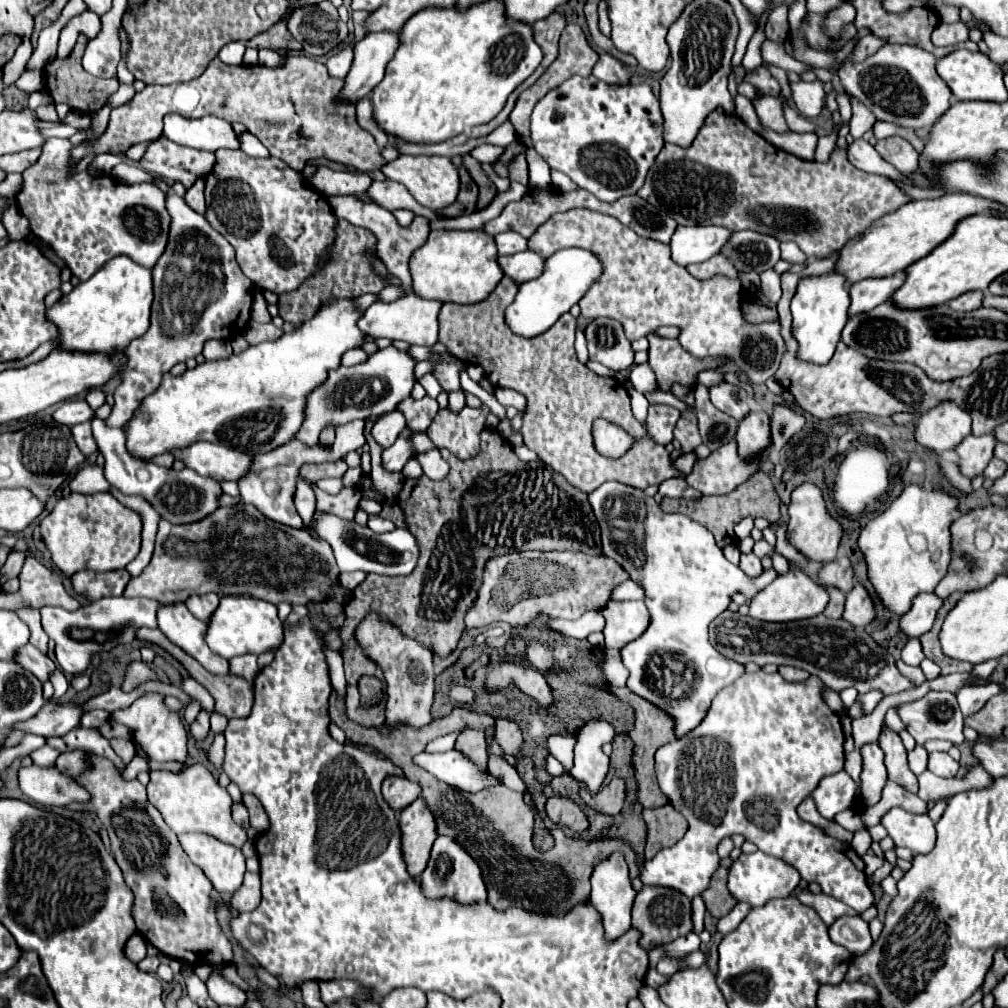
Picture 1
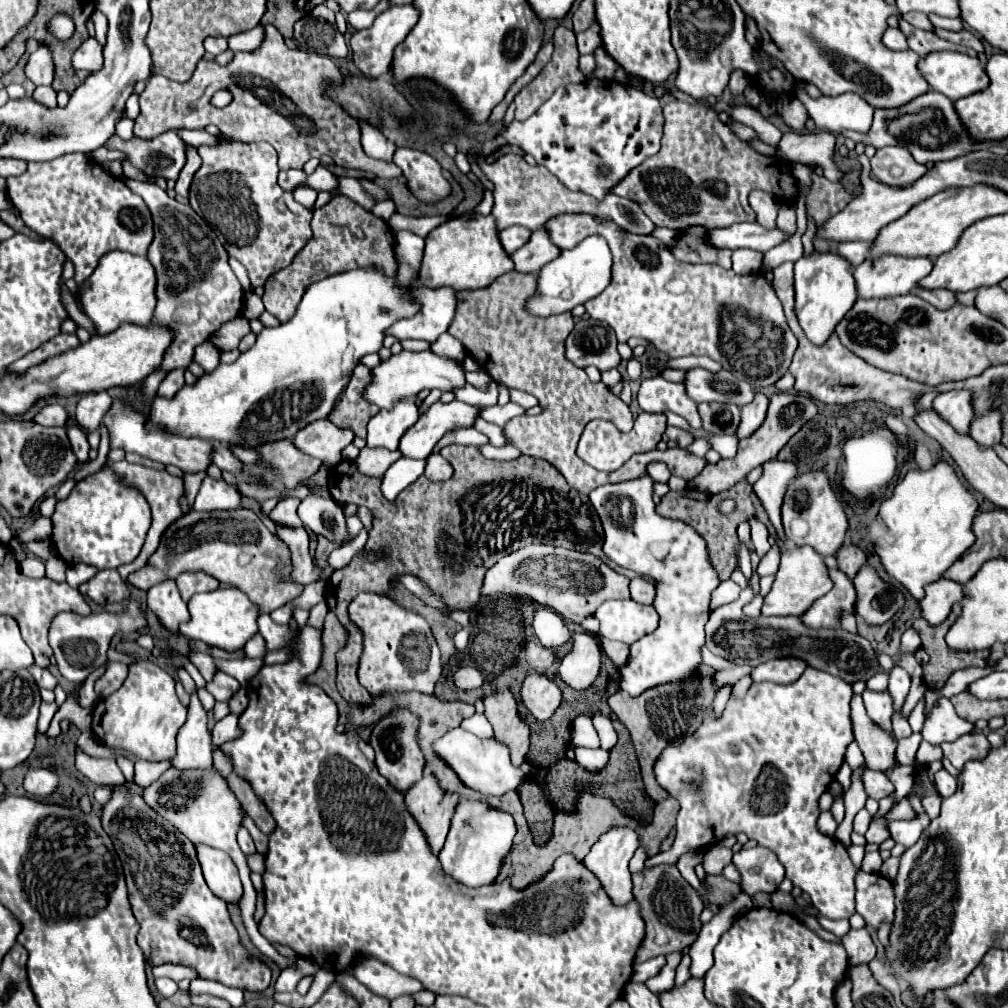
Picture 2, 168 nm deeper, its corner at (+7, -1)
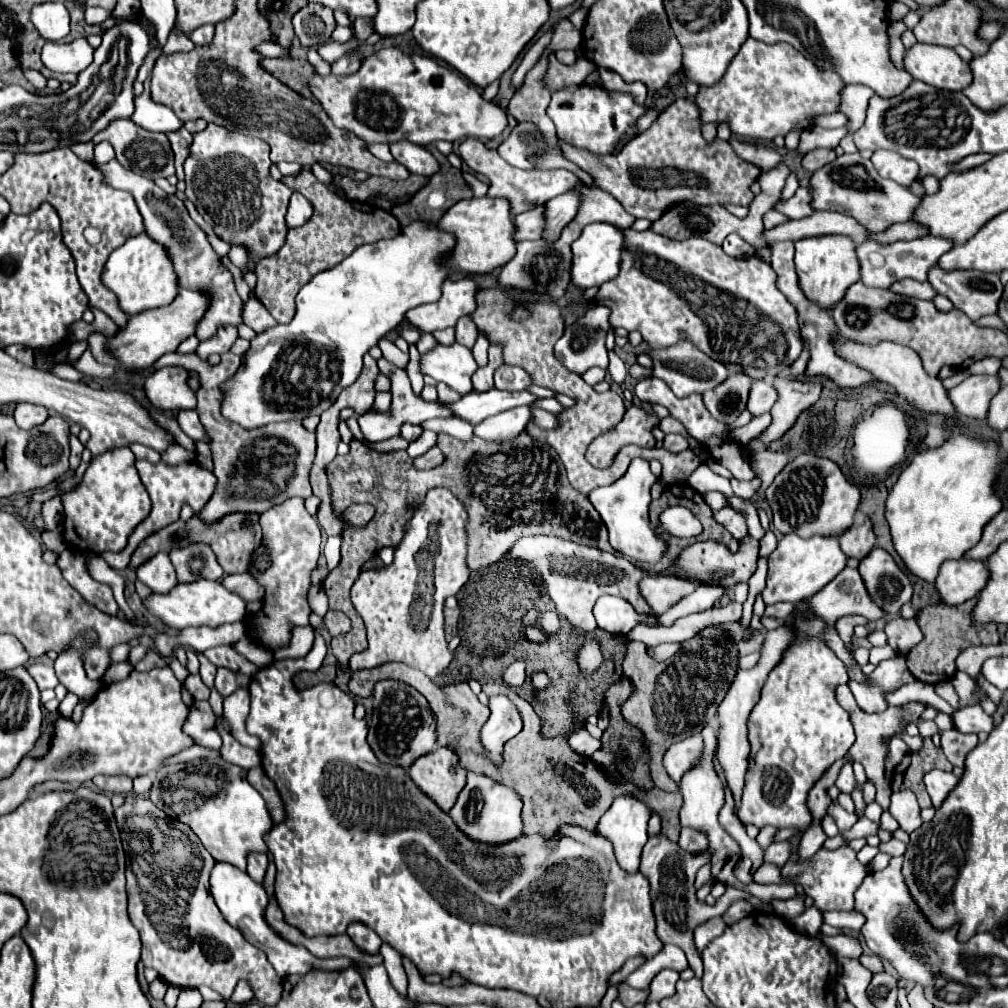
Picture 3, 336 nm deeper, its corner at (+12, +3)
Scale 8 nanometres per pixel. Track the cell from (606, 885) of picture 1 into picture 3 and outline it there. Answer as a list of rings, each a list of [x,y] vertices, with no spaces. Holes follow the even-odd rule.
[[[623,795],[613,801],[613,805],[605,811],[605,815],[597,823],[597,833],[613,845],[615,859],[617,859],[619,867],[625,869],[625,873],[635,873],[639,869],[639,855],[641,855],[643,845],[647,843],[649,817],[651,817],[651,809],[647,805],[639,803],[631,795]]]

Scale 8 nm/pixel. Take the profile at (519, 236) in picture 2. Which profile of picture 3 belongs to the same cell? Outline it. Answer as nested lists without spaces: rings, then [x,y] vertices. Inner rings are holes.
[[[537,207],[535,211],[525,211],[515,217],[513,221],[513,241],[525,241],[525,239],[539,239],[543,231],[543,207]]]

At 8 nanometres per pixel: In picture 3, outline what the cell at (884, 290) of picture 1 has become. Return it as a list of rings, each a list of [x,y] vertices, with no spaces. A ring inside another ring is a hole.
[[[921,237],[913,241],[895,241],[889,245],[879,245],[871,239],[865,239],[857,247],[857,259],[861,265],[861,281],[867,287],[879,287],[879,289],[889,289],[891,283],[899,279],[915,279],[915,281],[927,281],[929,269],[939,261],[939,257],[949,251],[953,245],[947,243],[947,239],[939,237]]]

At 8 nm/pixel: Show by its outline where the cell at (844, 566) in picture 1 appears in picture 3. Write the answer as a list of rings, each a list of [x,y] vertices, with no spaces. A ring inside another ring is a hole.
[[[867,519],[863,525],[851,527],[843,535],[839,535],[839,547],[847,557],[863,559],[875,547],[875,533],[871,521]]]

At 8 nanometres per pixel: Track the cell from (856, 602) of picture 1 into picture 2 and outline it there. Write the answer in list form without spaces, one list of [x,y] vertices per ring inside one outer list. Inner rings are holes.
[[[872,565],[856,573],[854,587],[858,591],[856,613],[870,625],[890,621],[906,605],[906,589],[900,583],[884,581]]]

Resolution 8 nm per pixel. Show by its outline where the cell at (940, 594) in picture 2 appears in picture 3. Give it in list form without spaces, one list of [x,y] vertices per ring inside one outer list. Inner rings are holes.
[[[949,559],[941,565],[935,589],[945,605],[961,605],[973,599],[987,583],[987,567],[983,561],[971,559]]]

